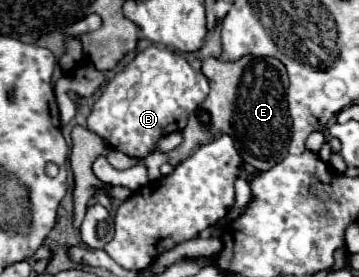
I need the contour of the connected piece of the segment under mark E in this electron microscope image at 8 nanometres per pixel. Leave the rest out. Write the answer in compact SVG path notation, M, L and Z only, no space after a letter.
M245 55L237 61L221 61L215 57L207 57L201 65L201 71L209 79L211 91L203 105L189 117L187 127L181 131L183 143L173 153L159 153L153 151L145 159L131 159L119 151L111 151L107 155L111 167L115 169L129 169L131 165L145 163L149 169L149 181L161 179L161 163L179 165L185 161L191 151L197 151L201 145L211 143L219 135L231 135L235 141L237 151L241 153L243 161L253 165L259 171L269 171L281 159L287 157L289 141L291 141L291 121L287 109L287 71L279 59L273 57L253 57Z

